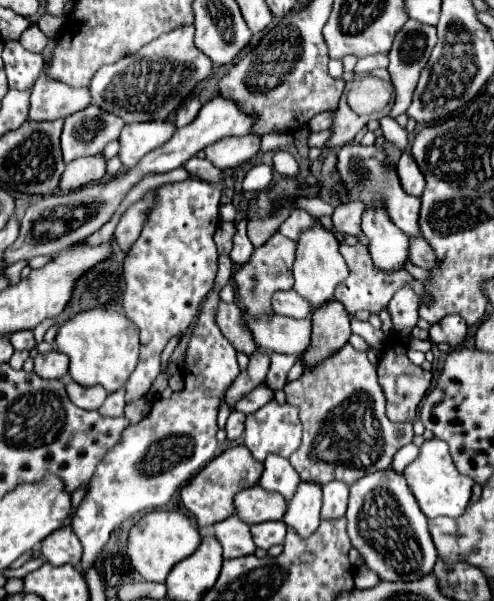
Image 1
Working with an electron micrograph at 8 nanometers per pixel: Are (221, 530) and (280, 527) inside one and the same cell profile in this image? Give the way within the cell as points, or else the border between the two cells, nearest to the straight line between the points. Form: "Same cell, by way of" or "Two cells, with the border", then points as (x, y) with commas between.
Two cells, with the border (251, 525), (251, 535), (254, 544), (257, 546), (257, 548)

